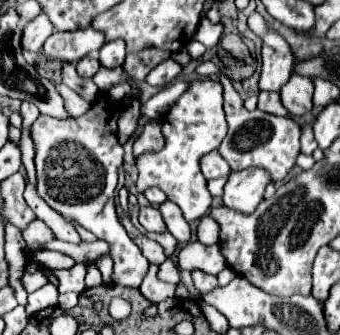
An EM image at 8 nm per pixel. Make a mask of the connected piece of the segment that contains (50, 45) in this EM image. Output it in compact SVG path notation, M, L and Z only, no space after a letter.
M81 28L73 32L53 32L45 44L43 54L51 60L57 58L59 62L79 62L89 52L97 52L105 42L105 34L95 28Z

